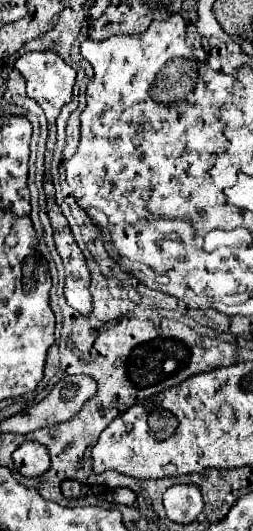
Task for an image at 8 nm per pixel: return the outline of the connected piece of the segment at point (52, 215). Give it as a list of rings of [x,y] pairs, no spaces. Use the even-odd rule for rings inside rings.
[[[47,194],[47,216],[53,226],[55,246],[65,266],[65,298],[71,308],[79,314],[89,316],[91,312],[91,294],[89,294],[89,270],[85,264],[85,256],[81,254],[67,218],[63,216],[61,208],[55,204],[55,196]]]

